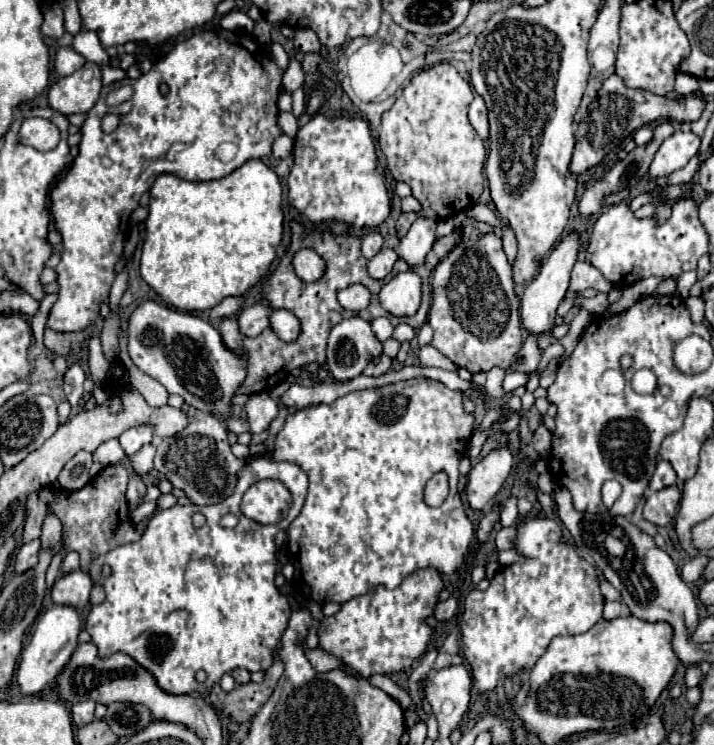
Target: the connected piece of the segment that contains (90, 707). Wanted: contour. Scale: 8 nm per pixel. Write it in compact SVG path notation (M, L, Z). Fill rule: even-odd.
M87 699L87 701L81 701L81 703L75 703L71 707L71 717L73 717L73 723L77 727L83 727L87 723L93 721L93 711L95 711L95 701Z

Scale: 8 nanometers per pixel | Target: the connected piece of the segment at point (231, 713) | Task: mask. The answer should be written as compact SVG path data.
M275 655L269 671L265 671L263 683L237 685L231 693L225 695L225 709L223 709L223 713L229 719L237 721L237 723L245 723L245 721L253 719L253 715L271 697L271 693L273 693L273 689L275 689L275 685L277 685L281 675L283 675L283 663L281 663L281 657Z

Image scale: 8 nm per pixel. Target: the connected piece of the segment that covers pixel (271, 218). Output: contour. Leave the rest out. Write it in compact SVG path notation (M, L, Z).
M249 159L227 177L213 181L187 181L177 175L159 175L151 187L141 277L163 301L183 311L205 311L225 297L241 297L267 275L275 259L275 247L283 237L281 199L283 189L279 177L259 159Z

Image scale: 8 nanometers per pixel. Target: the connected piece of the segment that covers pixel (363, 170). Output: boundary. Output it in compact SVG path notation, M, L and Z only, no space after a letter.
M315 115L303 125L295 137L295 163L288 176L288 202L311 223L323 221L345 221L355 227L377 227L389 217L391 199L383 179L377 173L377 149L371 139L369 123L361 117L327 117Z

